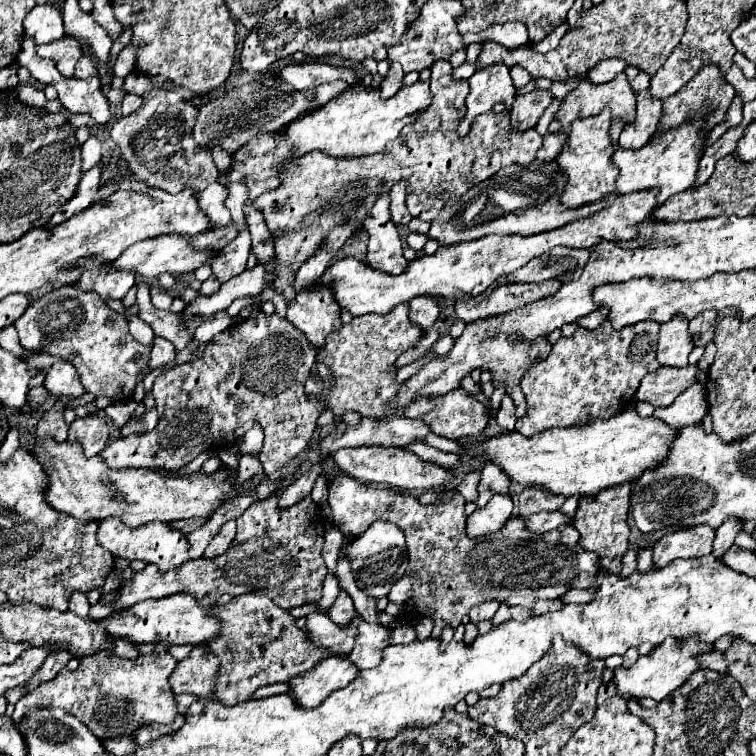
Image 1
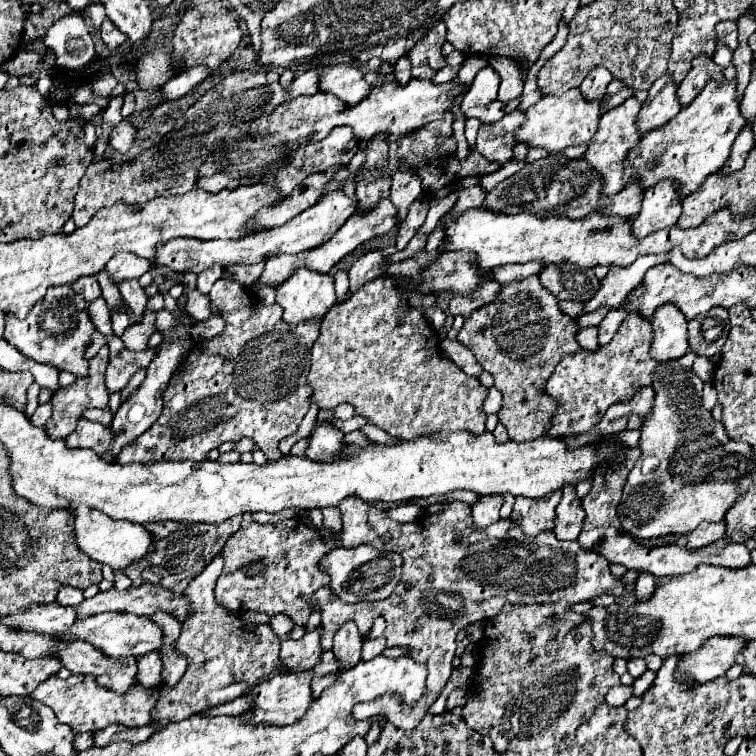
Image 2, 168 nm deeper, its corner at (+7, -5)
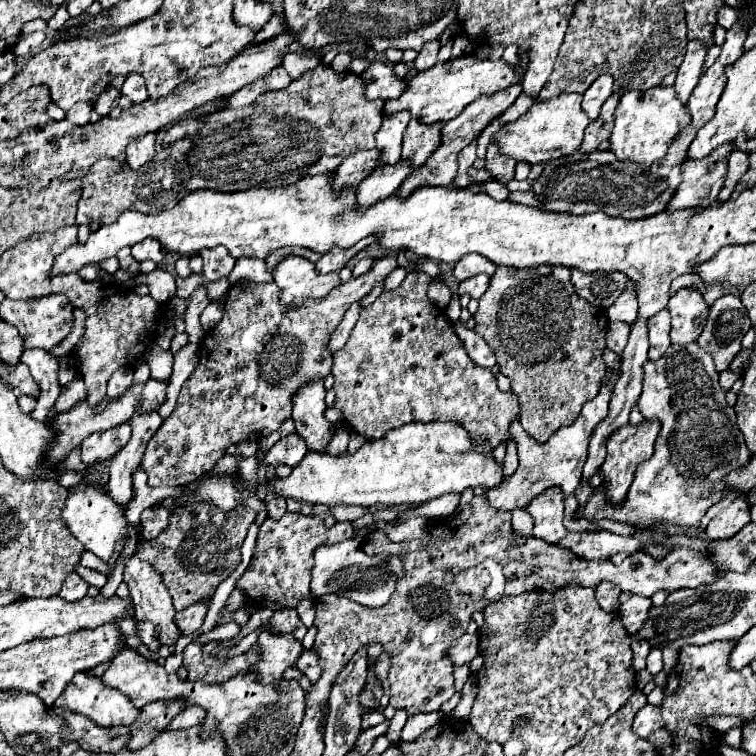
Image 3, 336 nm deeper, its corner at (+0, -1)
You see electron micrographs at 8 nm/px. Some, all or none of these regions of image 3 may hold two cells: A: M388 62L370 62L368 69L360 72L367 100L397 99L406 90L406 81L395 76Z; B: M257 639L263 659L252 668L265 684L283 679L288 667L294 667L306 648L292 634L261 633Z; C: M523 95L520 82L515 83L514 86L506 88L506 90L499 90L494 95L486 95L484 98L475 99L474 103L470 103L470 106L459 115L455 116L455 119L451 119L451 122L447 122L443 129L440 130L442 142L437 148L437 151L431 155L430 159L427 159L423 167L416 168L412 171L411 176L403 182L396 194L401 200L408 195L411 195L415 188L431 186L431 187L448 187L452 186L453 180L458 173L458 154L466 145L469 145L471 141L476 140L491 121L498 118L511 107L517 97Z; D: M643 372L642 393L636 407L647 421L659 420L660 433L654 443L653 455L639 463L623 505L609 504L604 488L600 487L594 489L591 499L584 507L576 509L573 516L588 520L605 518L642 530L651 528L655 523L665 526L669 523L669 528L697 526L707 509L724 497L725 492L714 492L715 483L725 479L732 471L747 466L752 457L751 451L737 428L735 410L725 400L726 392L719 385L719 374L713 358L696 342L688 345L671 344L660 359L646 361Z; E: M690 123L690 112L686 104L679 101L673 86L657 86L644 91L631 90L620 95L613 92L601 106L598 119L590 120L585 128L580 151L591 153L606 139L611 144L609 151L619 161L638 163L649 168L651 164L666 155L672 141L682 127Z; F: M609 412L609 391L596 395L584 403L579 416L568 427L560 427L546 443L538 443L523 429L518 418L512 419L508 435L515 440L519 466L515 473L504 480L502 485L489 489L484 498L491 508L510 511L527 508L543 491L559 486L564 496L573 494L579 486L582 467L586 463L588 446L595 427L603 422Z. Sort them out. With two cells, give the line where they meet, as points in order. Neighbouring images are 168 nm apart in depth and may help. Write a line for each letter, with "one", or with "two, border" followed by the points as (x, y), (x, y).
A: one
B: one
C: one
D: one
E: two, border (620, 95), (613, 111), (613, 122), (608, 138)
F: one

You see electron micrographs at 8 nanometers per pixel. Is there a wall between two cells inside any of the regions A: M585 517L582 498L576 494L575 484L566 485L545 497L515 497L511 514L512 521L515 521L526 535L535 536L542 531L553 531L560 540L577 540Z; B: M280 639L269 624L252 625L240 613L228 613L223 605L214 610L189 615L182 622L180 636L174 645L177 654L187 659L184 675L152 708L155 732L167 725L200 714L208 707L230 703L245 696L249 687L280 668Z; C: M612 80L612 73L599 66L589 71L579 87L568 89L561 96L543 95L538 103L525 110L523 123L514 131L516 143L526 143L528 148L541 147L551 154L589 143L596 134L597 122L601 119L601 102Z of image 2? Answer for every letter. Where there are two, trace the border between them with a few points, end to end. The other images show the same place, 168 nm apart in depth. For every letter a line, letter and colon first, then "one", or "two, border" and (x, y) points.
A: two, border (561, 490), (562, 495), (556, 506), (554, 531)
B: one
C: two, border (576, 88), (588, 101), (599, 99), (601, 101)

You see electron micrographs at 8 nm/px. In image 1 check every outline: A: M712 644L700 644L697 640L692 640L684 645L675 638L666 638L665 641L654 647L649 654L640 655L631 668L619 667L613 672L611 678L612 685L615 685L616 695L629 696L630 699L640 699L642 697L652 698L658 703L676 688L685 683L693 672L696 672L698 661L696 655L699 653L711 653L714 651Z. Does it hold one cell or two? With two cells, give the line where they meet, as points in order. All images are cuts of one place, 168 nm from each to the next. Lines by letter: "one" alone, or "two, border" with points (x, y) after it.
A: one

